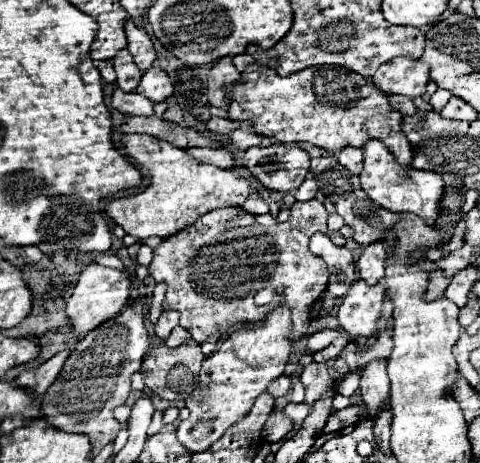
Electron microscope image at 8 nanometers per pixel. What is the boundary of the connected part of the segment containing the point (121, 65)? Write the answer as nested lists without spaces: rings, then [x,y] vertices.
[[[124,48],[120,50],[114,58],[112,58],[112,64],[114,64],[114,70],[116,70],[116,84],[118,88],[122,88],[124,92],[134,92],[134,88],[138,86],[140,78],[142,78],[142,72],[138,70],[138,66],[134,66],[134,60],[130,58],[130,52]]]

